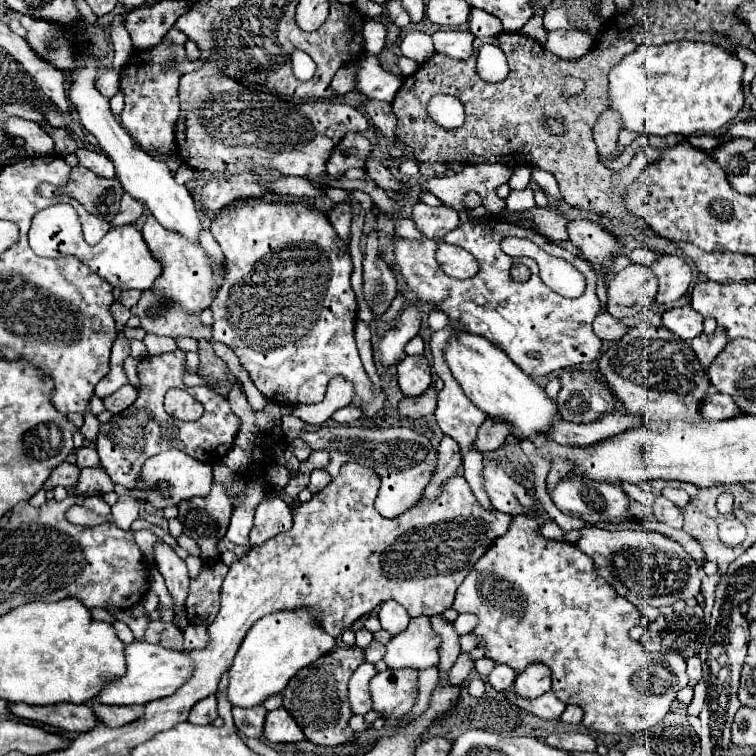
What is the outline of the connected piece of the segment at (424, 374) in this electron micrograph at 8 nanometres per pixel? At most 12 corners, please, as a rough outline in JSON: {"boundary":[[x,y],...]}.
{"boundary":[[405,356],[397,364],[405,396],[423,394],[433,378],[425,356]]}

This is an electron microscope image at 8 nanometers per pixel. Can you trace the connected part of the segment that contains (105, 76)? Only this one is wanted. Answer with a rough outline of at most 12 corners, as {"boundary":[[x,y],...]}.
{"boundary":[[105,70],[97,90],[113,98],[119,92],[119,74]]}

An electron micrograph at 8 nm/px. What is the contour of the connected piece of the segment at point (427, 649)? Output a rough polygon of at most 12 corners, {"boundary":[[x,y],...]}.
{"boundary":[[427,616],[387,644],[389,668],[439,664],[441,638]]}

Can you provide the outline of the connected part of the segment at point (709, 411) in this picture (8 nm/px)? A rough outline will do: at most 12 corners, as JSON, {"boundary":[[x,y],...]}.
{"boundary":[[711,390],[701,406],[705,420],[727,420],[739,412],[727,394]]}

